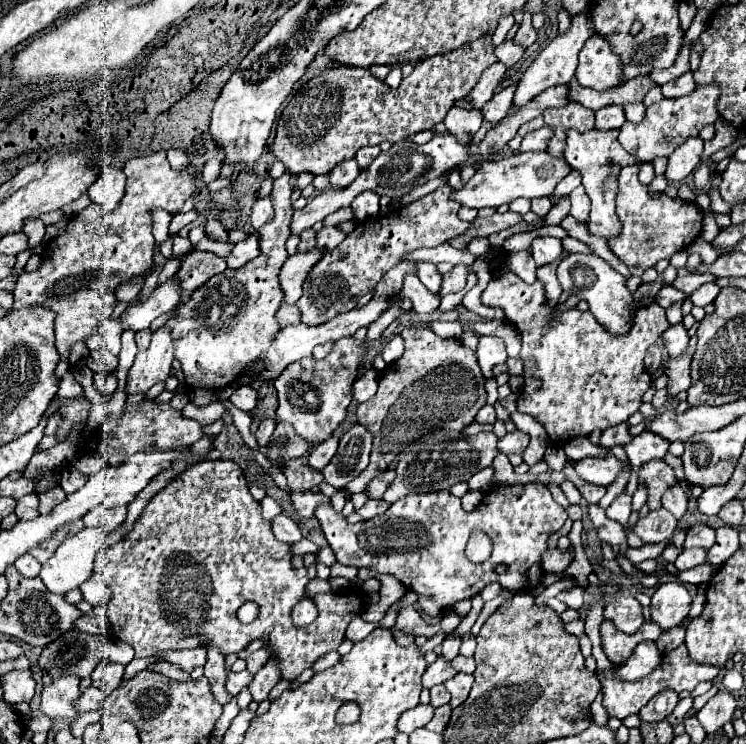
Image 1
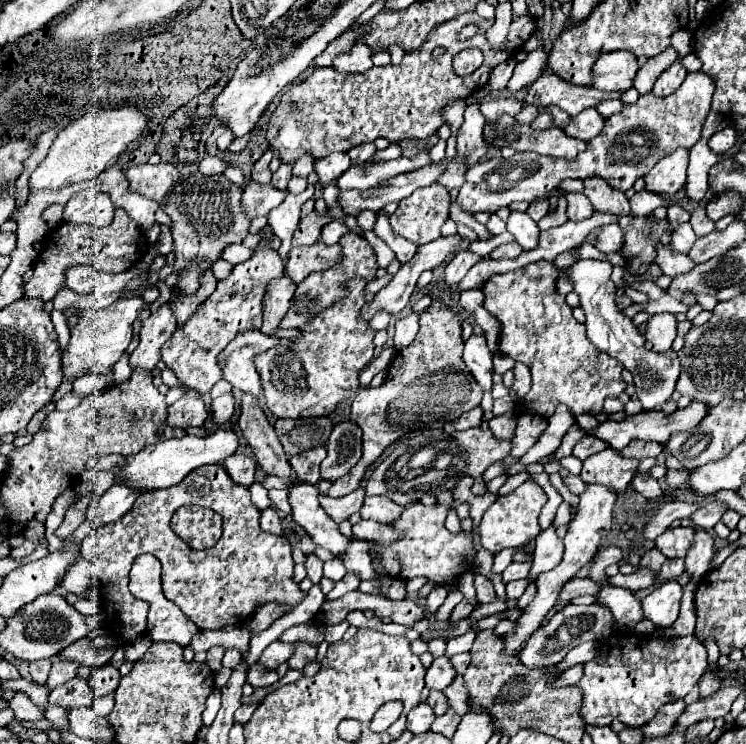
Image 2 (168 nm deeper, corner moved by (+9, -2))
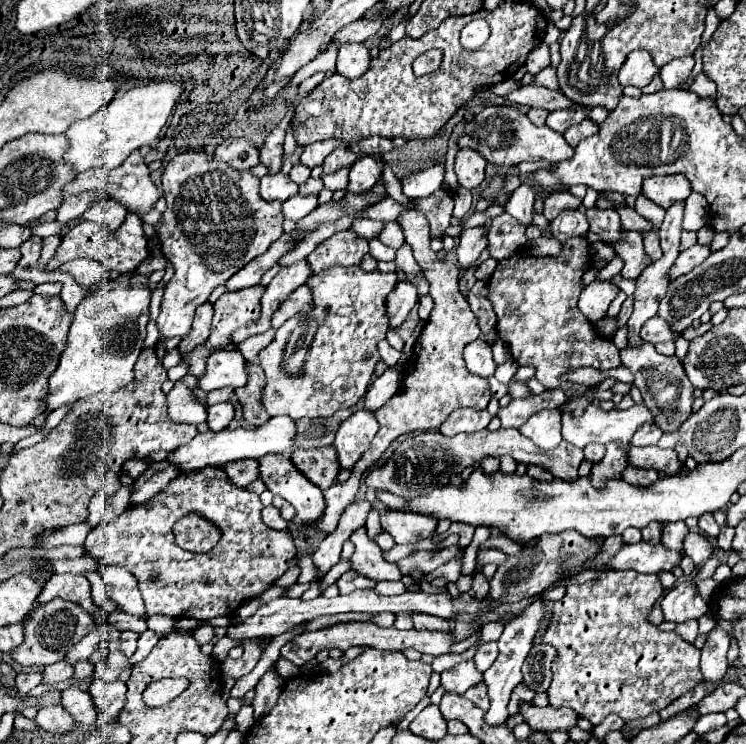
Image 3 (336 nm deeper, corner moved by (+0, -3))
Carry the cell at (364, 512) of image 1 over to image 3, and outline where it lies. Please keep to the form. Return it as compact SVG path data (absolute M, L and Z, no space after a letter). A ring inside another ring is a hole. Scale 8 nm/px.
M374 501L374 507L380 513L382 529L388 531L396 543L416 543L416 541L422 541L436 533L434 525L438 527L438 519L414 515L414 513L392 511L390 507L386 507L380 501ZM430 521L436 521L436 523L430 525Z

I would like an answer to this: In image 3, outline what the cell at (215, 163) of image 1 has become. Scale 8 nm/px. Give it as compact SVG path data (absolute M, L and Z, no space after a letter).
M226 139L216 147L216 157L236 169L252 169L260 163L260 151L246 139Z

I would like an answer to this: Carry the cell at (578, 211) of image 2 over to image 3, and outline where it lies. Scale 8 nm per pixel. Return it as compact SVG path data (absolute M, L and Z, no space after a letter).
M592 207L586 211L586 217L590 221L590 231L596 233L606 245L614 245L624 239L624 229L614 209Z

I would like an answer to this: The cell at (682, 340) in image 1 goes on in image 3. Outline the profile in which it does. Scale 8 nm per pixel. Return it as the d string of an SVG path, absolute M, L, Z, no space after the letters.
M660 317L648 319L648 321L644 323L640 335L642 335L644 341L648 341L648 343L652 343L652 345L662 343L662 341L672 341L672 339L676 339L674 333L670 331L670 325L668 325L664 319L660 319Z

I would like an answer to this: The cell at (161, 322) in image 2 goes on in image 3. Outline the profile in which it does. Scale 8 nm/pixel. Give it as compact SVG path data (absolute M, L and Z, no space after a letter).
M200 151L180 153L166 163L162 173L162 197L166 199L166 211L162 213L160 223L154 225L154 231L160 237L160 249L174 267L174 277L164 287L162 307L156 319L158 329L166 339L190 333L196 307L206 303L208 295L218 285L224 285L246 263L266 253L268 247L284 233L282 203L264 201L258 195L258 183L260 179L250 171L238 171L218 157L210 157L206 153L200 155Z

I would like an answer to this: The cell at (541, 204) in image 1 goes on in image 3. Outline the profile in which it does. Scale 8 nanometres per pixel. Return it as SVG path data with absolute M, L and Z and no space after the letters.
M554 191L544 199L544 217L548 221L554 221L560 211L578 209L580 205L582 205L580 197L574 197L568 191Z

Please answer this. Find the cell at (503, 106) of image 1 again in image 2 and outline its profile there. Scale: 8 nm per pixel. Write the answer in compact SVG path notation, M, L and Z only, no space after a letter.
M475 102L471 106L467 106L465 110L465 122L457 134L457 152L465 154L467 166L473 166L481 156L485 156L487 148L483 144L483 126L485 126L485 118L479 110L481 102Z

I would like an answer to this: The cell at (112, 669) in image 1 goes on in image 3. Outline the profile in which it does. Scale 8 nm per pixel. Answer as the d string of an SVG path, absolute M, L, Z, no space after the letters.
M96 679L90 685L90 697L104 719L116 719L124 707L126 701L126 683L122 681L102 681Z

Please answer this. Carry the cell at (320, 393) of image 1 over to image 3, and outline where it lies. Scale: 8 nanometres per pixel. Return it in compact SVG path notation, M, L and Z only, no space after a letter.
M354 265L354 267L330 267L330 269L326 269L326 271L320 271L318 275L312 275L310 277L310 281L306 281L306 285L310 287L310 291L312 291L312 301L314 301L314 309L310 311L310 313L302 313L302 315L294 315L292 319L288 319L278 331L276 331L276 337L274 337L274 341L266 347L266 349L262 349L260 353L258 353L258 365L264 369L264 373L266 373L266 387L262 389L262 405L264 405L264 409L266 409L266 413L268 415L288 415L288 417L292 417L294 421L298 421L298 419L302 419L302 417L330 417L332 413L336 413L338 409L350 409L352 405L356 405L362 397L364 397L364 393L366 393L366 389L368 389L368 385L370 385L370 379L372 379L372 373L374 373L374 367L376 367L376 363L380 361L380 355L378 355L378 341L380 339L384 339L386 337L386 331L388 331L388 327L390 327L390 323L388 323L388 317L386 317L386 297L388 297L388 293L396 287L396 273L380 273L378 269L376 271L362 271L362 267L360 265Z

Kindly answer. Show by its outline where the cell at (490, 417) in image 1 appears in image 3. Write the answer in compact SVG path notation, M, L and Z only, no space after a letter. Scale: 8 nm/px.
M458 409L446 419L446 423L442 423L440 433L448 435L448 437L458 435L458 433L474 433L474 431L488 427L490 421L492 421L492 415L488 411Z

